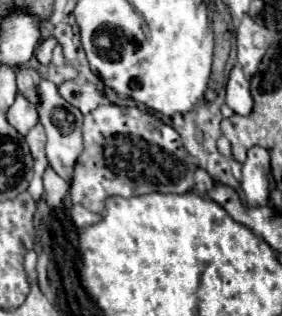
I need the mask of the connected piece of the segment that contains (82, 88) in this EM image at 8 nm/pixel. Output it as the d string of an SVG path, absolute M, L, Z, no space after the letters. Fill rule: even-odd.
M67 81L59 87L61 95L67 103L77 107L81 113L89 113L93 107L97 107L105 97L95 89L93 83L87 81Z

